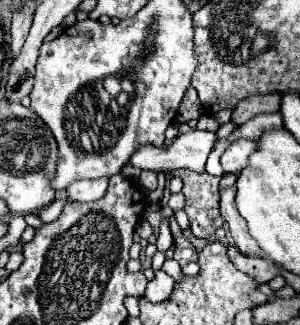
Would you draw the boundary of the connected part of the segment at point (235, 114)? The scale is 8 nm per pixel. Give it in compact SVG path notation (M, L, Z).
M272 92L272 94L264 94L264 96L250 96L240 100L240 104L236 104L236 108L232 110L232 122L236 126L246 124L248 116L250 120L258 114L274 114L280 108L280 94Z

